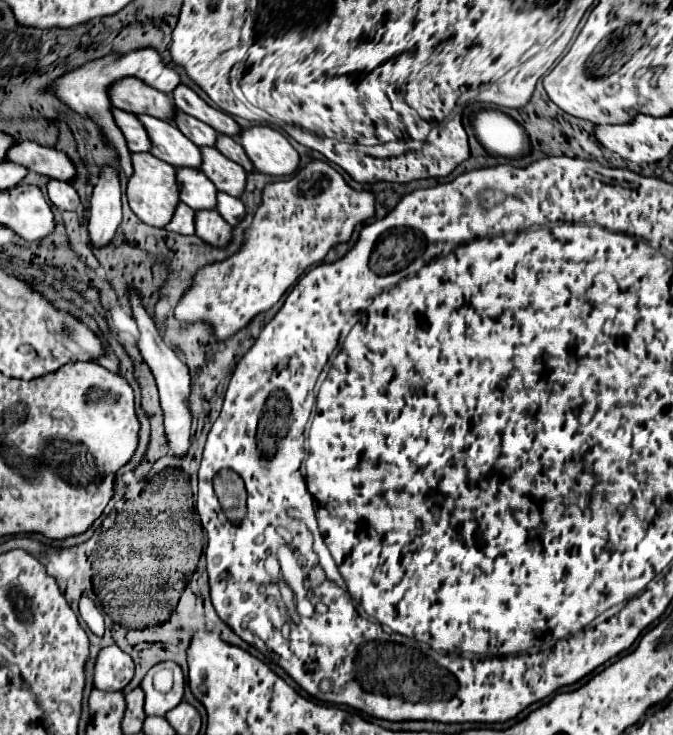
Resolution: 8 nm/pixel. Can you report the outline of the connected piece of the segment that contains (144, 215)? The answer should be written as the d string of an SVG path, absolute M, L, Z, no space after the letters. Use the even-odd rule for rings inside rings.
M133 153L133 167L135 175L127 183L127 199L133 213L151 227L165 227L173 217L173 211L179 203L179 185L177 185L177 171L169 163L153 157L151 153Z

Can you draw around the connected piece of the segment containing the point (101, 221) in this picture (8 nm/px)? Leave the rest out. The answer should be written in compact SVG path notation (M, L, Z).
M103 167L91 195L89 237L95 247L103 247L113 239L121 223L121 181L119 171Z

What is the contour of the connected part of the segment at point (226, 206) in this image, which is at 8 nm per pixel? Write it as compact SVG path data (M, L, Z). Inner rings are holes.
M219 193L217 195L217 211L221 213L221 217L229 223L229 225L233 225L233 227L237 227L239 223L241 223L241 219L245 217L245 205L239 201L239 199L235 199L235 197L231 197L231 195L225 195L225 193Z

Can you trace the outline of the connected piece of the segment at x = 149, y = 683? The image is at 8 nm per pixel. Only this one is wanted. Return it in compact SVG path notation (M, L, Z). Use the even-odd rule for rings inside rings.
M173 661L161 663L161 665L153 667L145 675L145 679L141 683L141 689L145 691L145 713L147 715L165 715L167 711L171 711L173 707L177 707L183 701L183 695L185 695L185 675L183 675L183 669L177 663L173 663ZM159 669L171 669L175 673L175 685L173 685L173 689L169 693L159 693L153 687L153 675Z

